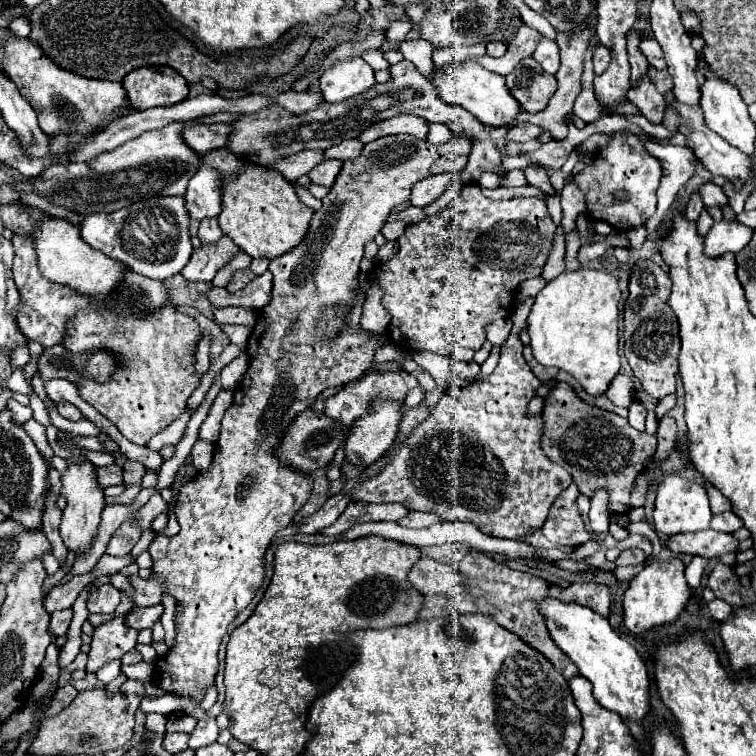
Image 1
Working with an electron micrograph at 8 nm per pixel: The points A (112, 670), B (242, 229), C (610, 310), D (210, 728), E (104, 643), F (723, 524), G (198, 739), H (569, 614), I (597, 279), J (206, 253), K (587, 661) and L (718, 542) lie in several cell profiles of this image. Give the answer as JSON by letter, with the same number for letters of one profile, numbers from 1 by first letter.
{"A":1,"B":2,"C":3,"D":4,"E":5,"F":6,"G":4,"H":7,"I":3,"J":8,"K":7,"L":9}

